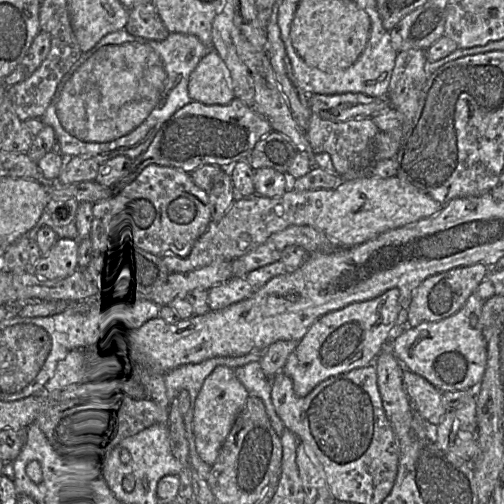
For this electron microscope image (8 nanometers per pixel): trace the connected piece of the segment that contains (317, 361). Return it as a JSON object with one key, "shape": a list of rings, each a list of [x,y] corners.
{"shape":[[[392,288],[374,299],[349,304],[319,318],[298,342],[282,369],[282,372],[291,378],[296,395],[304,397],[327,378],[374,364],[379,353],[388,345],[393,335],[397,333],[396,320],[401,310],[399,296],[399,290]]]}

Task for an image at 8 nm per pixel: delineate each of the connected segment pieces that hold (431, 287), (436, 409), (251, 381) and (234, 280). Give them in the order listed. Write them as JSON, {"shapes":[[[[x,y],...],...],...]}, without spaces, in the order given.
{"shapes":[[[[478,263],[427,277],[412,291],[408,307],[408,326],[416,327],[423,322],[440,321],[457,313],[468,297],[475,293],[484,279],[487,279],[487,273],[488,267]]],[[[406,368],[403,372],[403,385],[414,411],[437,426],[448,411],[442,403],[442,392]]],[[[253,361],[234,369],[236,377],[246,388],[248,395],[260,398],[265,406],[271,426],[281,436],[286,429],[282,420],[277,415],[272,398],[272,380],[269,379],[260,366],[259,361]]],[[[231,277],[208,292],[210,311],[218,311],[250,297],[255,291],[244,277]]]]}

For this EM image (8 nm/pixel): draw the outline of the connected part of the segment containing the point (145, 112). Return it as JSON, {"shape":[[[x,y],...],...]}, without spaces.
{"shape":[[[155,42],[105,45],[77,68],[65,83],[57,103],[57,117],[62,128],[71,136],[87,143],[109,143],[136,130],[156,107],[167,80],[164,63],[151,45]]]}

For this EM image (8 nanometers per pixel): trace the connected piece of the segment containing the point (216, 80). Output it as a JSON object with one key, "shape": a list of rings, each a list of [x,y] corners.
{"shape":[[[208,49],[191,72],[188,93],[191,101],[206,105],[226,105],[235,98],[229,71],[214,49]]]}

